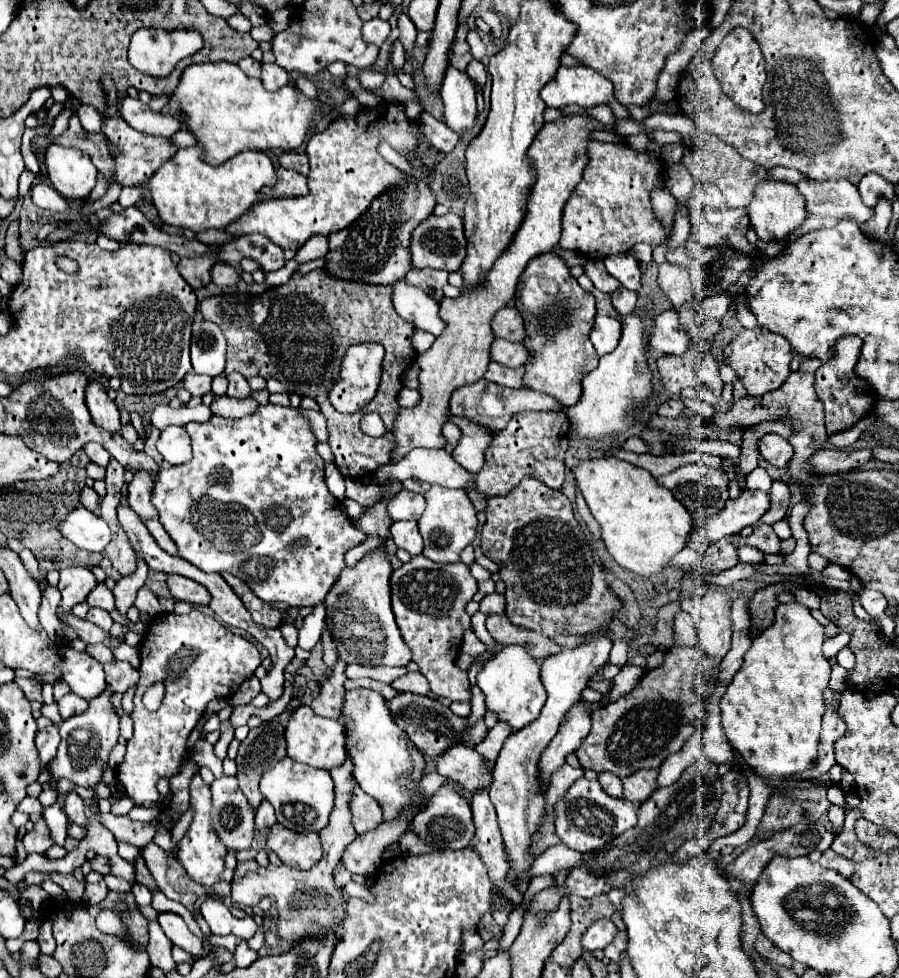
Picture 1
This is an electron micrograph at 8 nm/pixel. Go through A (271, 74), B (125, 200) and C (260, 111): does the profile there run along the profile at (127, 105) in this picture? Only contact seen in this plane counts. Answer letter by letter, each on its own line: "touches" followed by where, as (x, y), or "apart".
A: apart
B: apart
C: touches (172, 117)

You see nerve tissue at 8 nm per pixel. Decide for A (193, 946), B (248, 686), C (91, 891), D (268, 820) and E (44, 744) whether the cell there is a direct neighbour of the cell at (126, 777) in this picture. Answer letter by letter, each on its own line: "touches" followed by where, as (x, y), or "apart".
A: apart
B: touches (241, 685)
C: apart
D: apart
E: apart

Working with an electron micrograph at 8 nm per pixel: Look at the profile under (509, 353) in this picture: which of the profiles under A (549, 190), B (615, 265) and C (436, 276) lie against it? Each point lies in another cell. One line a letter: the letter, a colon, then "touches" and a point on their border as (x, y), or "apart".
A: touches (490, 348)
B: apart
C: apart

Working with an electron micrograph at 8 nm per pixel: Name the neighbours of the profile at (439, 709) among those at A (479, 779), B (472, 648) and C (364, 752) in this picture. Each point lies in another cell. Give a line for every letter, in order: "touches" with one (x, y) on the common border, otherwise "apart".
A: touches (449, 747)
B: apart
C: touches (403, 729)

